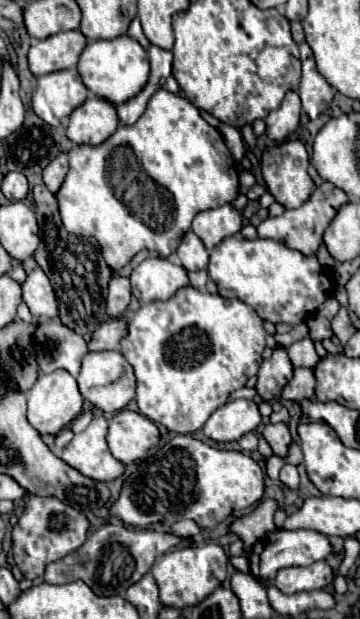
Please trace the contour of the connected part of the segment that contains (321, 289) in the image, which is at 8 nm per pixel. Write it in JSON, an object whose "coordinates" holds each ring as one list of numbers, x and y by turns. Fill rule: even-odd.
{"coordinates":[[243,237,223,239,223,243,219,243,211,251,209,277,217,283,219,293,223,297,241,299,243,303,253,307,263,321,289,323,289,325,297,325,297,323,307,321,317,311,317,307,327,299,329,289,331,289,331,281,329,281,325,269,319,265,317,257,305,257,303,253,289,249,283,243,273,241,273,239,253,239,253,241,243,239]]}

